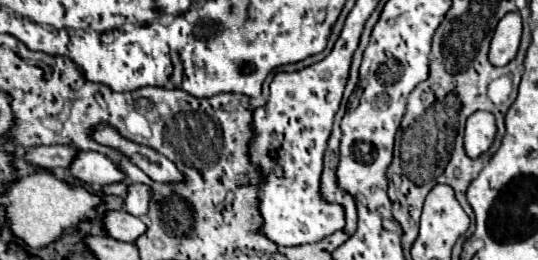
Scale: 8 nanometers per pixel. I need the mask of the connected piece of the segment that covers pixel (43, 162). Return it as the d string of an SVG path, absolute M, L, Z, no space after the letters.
M38 145L28 149L20 159L24 159L28 165L42 167L42 169L56 169L66 167L74 159L76 149L66 145Z

